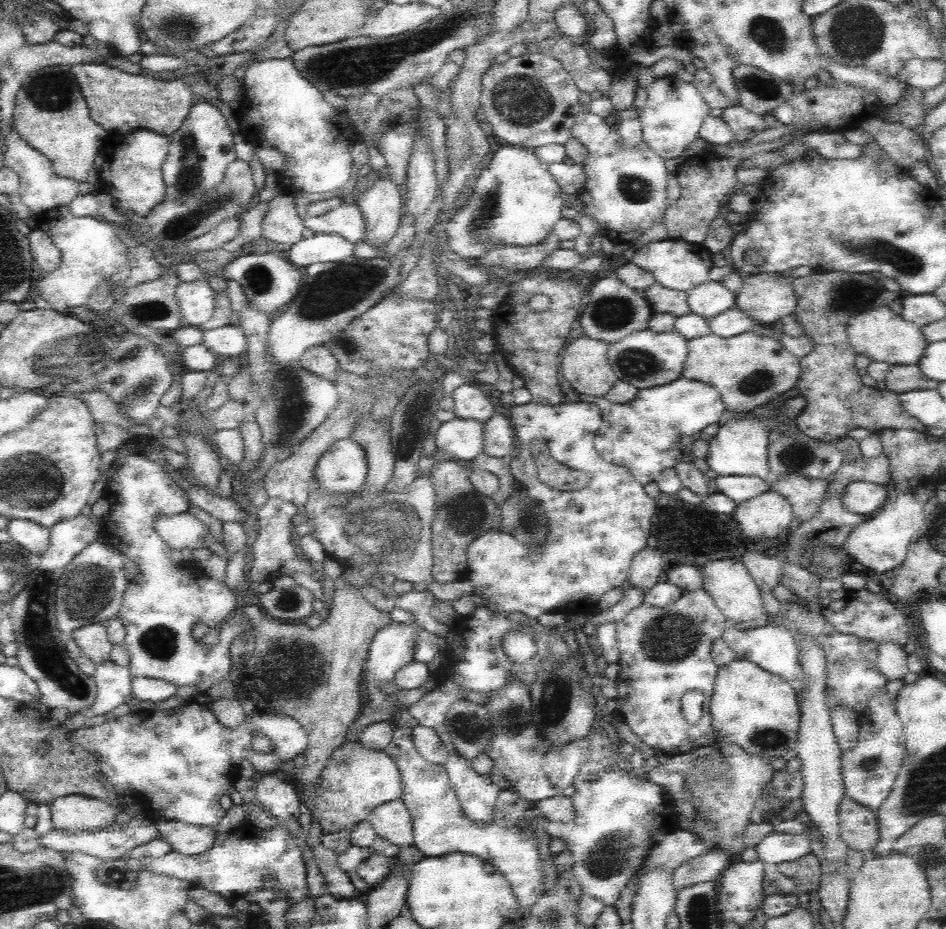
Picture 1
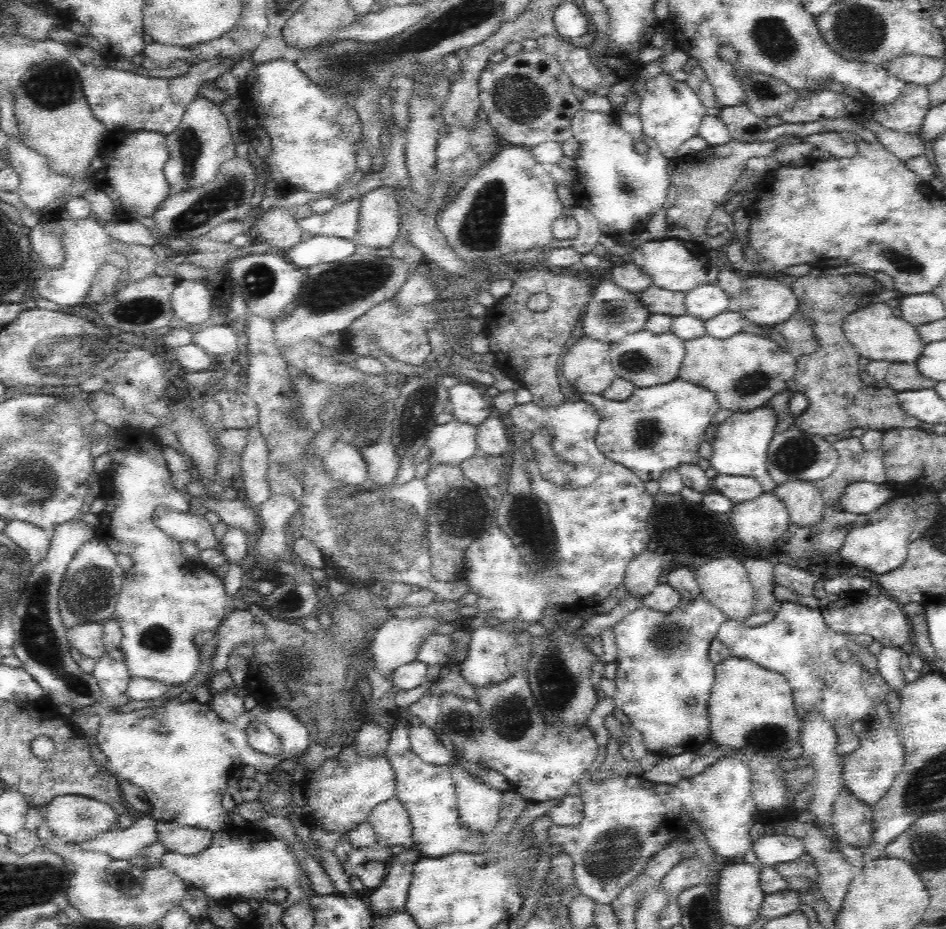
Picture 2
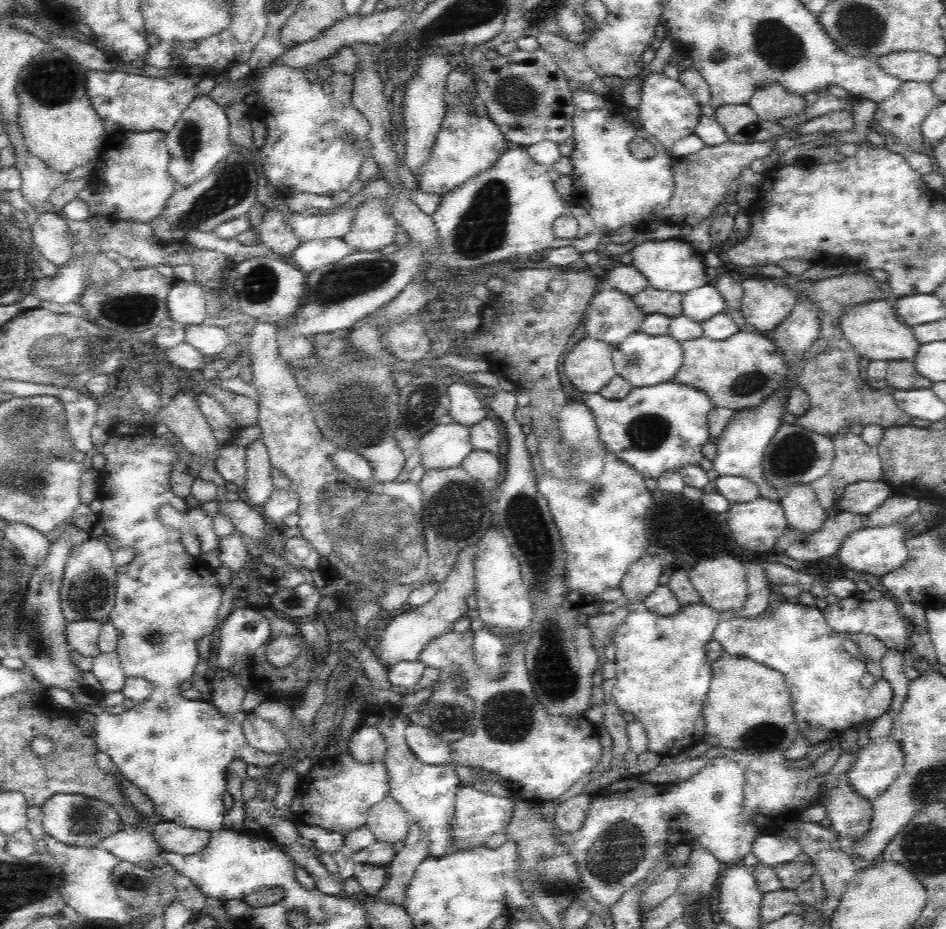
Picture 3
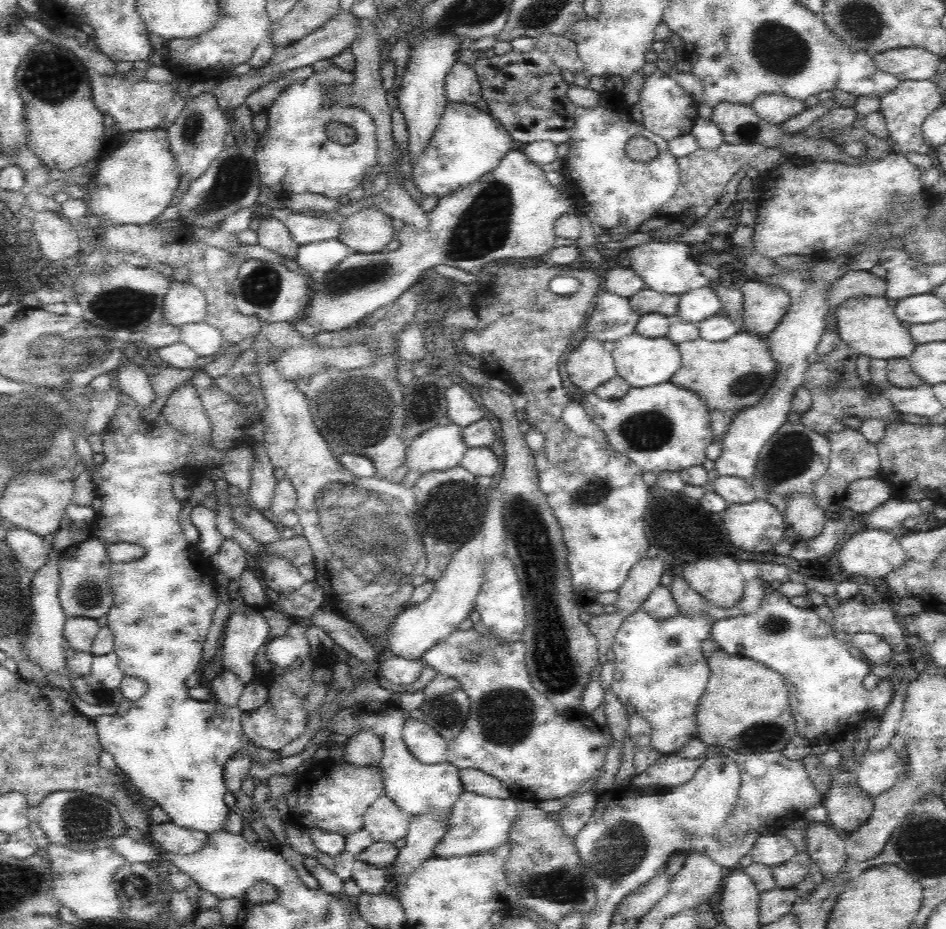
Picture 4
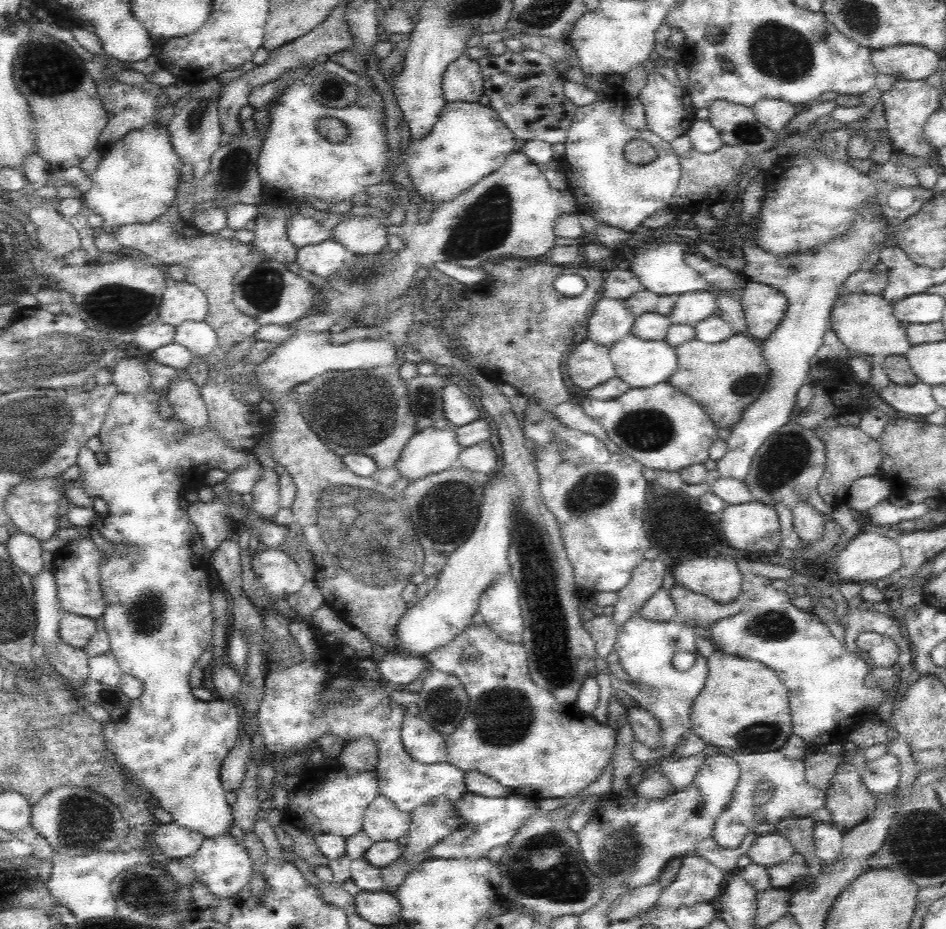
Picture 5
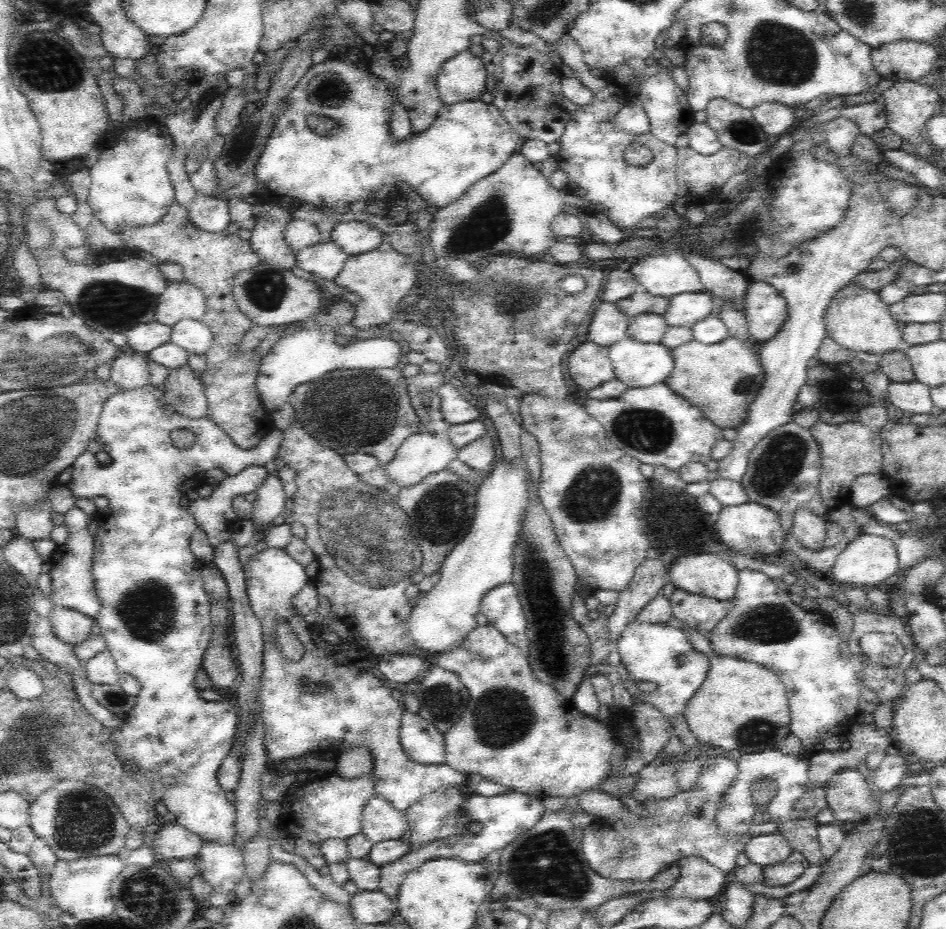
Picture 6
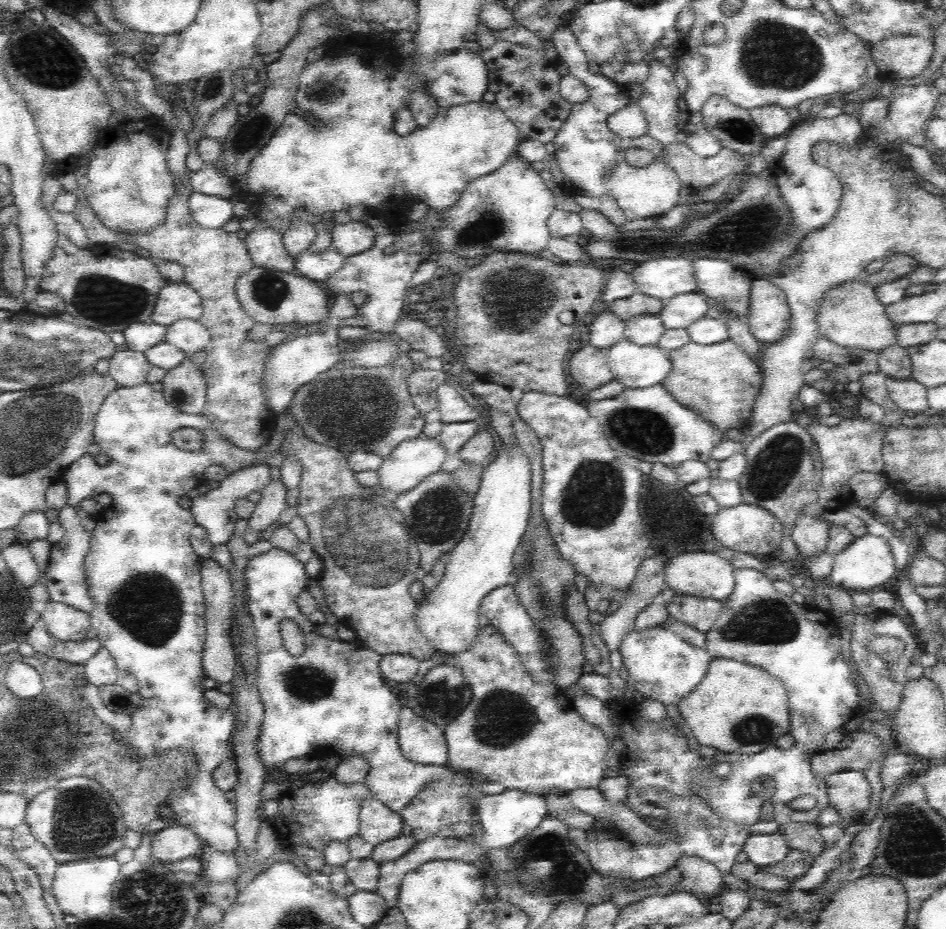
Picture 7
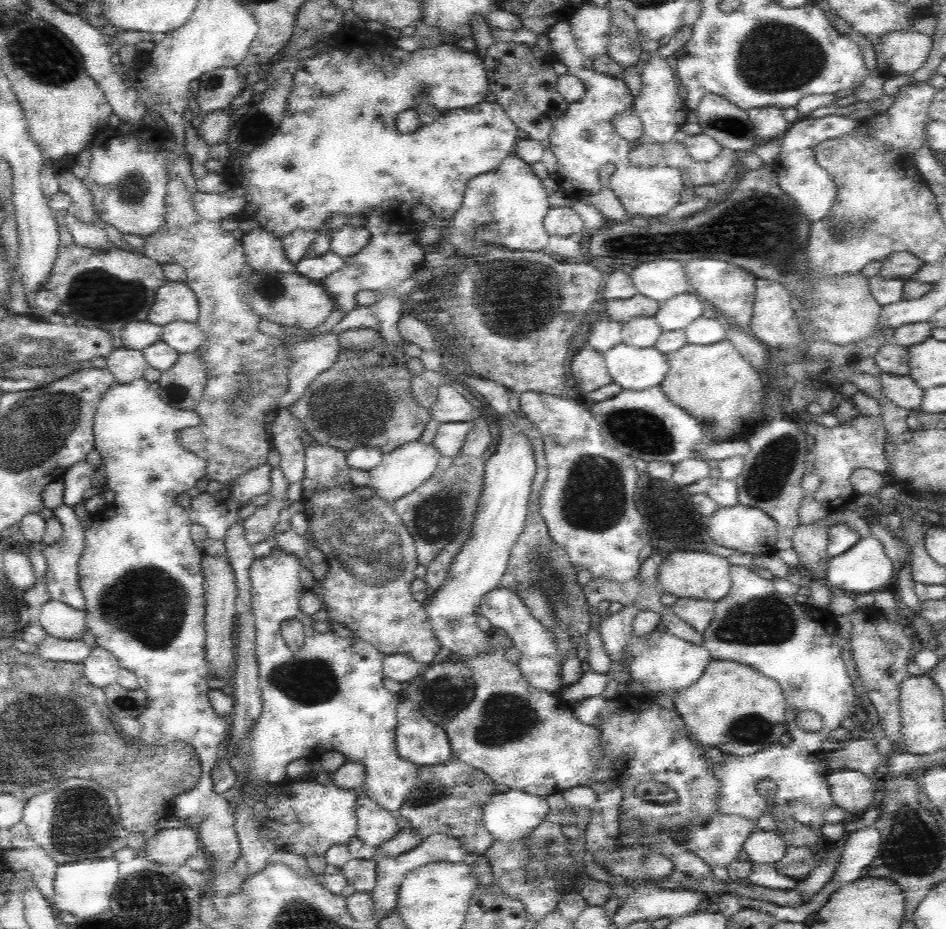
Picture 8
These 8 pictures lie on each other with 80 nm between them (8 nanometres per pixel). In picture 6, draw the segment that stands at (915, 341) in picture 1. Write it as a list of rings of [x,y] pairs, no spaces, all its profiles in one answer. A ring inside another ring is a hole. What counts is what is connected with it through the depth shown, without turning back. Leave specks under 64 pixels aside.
[[[854,282],[836,290],[824,312],[826,334],[852,352],[861,351],[883,356],[894,350],[904,350],[902,326],[890,314],[889,304],[882,302],[878,292],[868,290]]]

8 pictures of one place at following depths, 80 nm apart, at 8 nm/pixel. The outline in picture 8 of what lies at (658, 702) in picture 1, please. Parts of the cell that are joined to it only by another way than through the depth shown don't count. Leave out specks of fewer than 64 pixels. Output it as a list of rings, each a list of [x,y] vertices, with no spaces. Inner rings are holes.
[[[658,628],[652,634],[633,636],[625,654],[632,656],[629,661],[631,678],[646,689],[645,697],[648,698],[657,694],[674,697],[676,692],[695,684],[704,672],[706,664],[713,659],[703,644],[692,644],[667,633],[662,628]]]

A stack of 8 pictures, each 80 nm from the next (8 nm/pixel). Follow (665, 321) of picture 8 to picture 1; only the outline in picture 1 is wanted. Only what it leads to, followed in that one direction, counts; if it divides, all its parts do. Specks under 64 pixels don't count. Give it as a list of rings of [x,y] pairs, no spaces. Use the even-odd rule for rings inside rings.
[[[706,280],[692,287],[687,293],[690,312],[710,320],[724,310],[734,307],[736,295],[728,290],[721,281]]]

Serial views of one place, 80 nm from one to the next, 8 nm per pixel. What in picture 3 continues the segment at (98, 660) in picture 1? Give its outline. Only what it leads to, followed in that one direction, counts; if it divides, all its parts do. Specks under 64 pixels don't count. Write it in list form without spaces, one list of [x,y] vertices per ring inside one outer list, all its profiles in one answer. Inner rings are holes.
[[[76,620],[67,622],[65,633],[68,646],[72,651],[88,657],[95,657],[98,652],[98,636],[101,622],[96,620]]]

